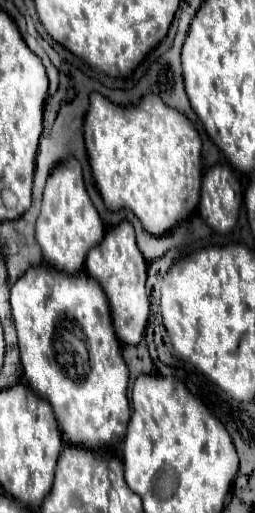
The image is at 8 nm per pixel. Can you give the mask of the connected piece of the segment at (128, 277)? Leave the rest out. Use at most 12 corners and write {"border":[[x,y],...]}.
{"border":[[128,220],[86,258],[102,284],[120,342],[148,322],[148,264]]}

